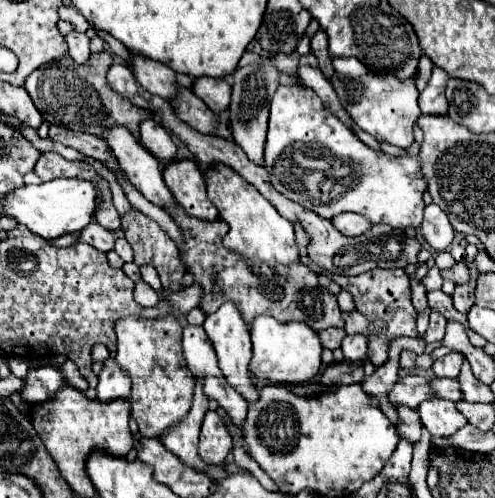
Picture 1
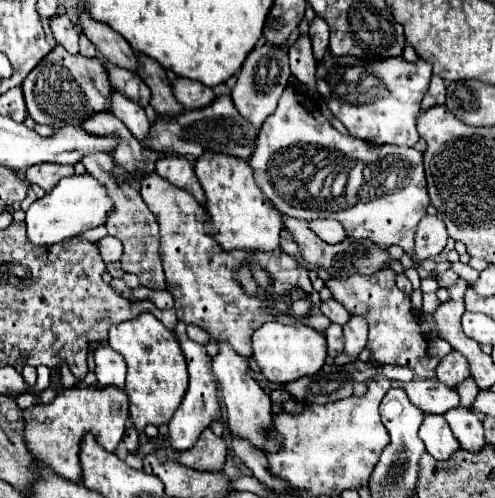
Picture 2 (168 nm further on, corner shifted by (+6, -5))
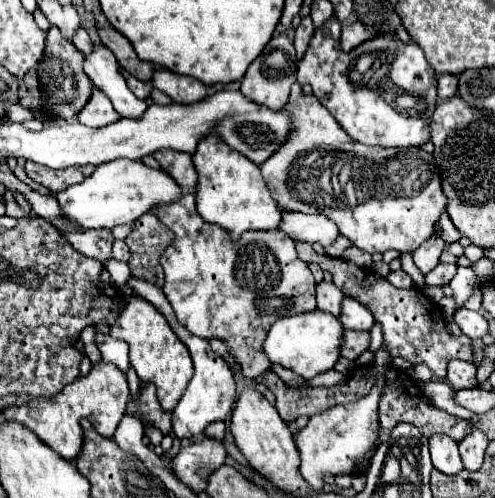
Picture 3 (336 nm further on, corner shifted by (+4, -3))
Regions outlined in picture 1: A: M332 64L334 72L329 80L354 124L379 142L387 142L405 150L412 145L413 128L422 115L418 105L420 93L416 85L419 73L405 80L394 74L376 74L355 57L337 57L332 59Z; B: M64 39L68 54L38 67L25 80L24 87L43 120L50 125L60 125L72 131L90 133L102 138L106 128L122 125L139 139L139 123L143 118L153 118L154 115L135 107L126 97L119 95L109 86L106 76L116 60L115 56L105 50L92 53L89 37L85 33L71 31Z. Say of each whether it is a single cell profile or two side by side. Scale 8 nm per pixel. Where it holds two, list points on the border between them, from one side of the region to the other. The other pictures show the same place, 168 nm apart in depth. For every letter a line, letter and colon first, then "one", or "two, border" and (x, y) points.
A: one
B: two, border (91, 51), (87, 60), (81, 63), (78, 63), (67, 54)

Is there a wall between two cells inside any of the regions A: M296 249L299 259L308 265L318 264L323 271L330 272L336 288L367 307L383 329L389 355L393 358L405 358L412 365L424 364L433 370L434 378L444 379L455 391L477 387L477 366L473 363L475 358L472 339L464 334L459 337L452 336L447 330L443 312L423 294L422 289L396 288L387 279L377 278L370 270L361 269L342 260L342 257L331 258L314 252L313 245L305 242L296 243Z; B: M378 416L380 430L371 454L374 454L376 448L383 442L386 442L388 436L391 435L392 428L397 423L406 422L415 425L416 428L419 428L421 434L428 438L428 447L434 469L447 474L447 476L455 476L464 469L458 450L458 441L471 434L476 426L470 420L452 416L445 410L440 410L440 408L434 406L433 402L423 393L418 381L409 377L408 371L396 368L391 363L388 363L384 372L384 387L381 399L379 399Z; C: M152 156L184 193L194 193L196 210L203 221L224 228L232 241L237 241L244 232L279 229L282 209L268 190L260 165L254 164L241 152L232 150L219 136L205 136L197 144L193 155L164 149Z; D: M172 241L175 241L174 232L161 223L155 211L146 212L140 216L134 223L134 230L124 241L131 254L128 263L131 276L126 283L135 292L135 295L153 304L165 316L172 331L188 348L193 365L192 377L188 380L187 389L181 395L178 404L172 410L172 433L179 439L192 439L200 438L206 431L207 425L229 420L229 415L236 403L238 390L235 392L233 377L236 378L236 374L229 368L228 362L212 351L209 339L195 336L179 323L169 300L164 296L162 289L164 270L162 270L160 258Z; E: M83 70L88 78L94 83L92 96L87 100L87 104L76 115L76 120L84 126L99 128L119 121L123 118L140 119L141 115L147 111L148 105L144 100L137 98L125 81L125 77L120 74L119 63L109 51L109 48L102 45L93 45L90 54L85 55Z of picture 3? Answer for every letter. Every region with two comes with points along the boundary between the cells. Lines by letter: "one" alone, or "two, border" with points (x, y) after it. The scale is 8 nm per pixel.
A: two, border (472, 363), (454, 358), (447, 365), (445, 379)
B: two, border (428, 439), (435, 433), (444, 433), (457, 442)
C: two, border (192, 155), (191, 160), (197, 175), (194, 192)
D: two, border (131, 275), (146, 279), (161, 288)
E: two, border (94, 87), (96, 86), (108, 98), (114, 110), (121, 117)

